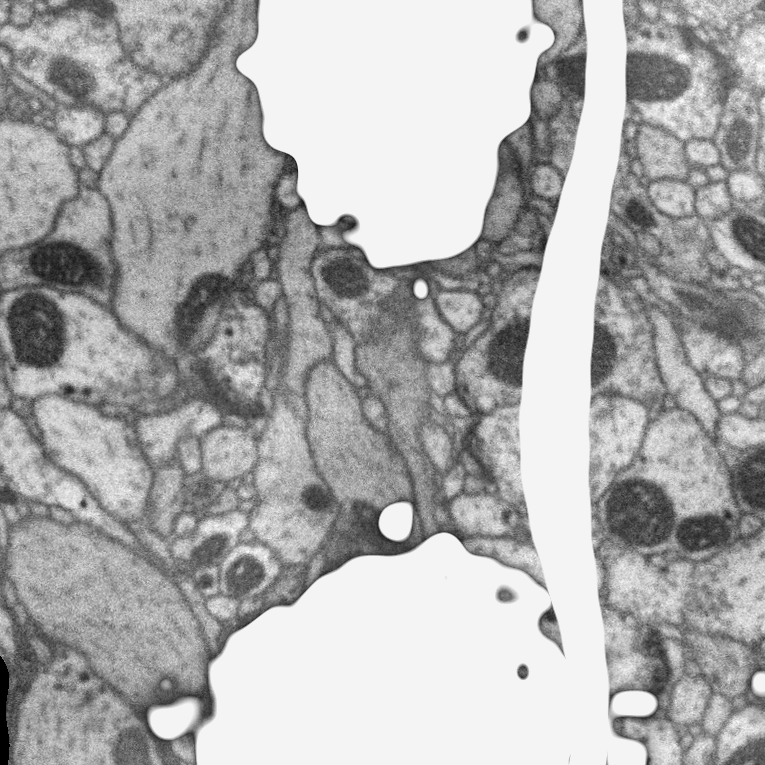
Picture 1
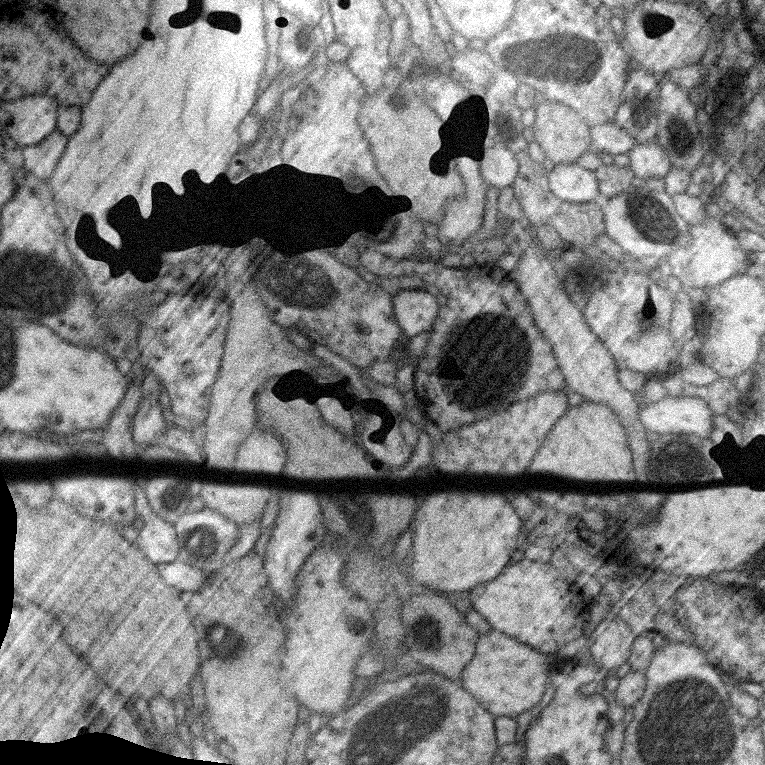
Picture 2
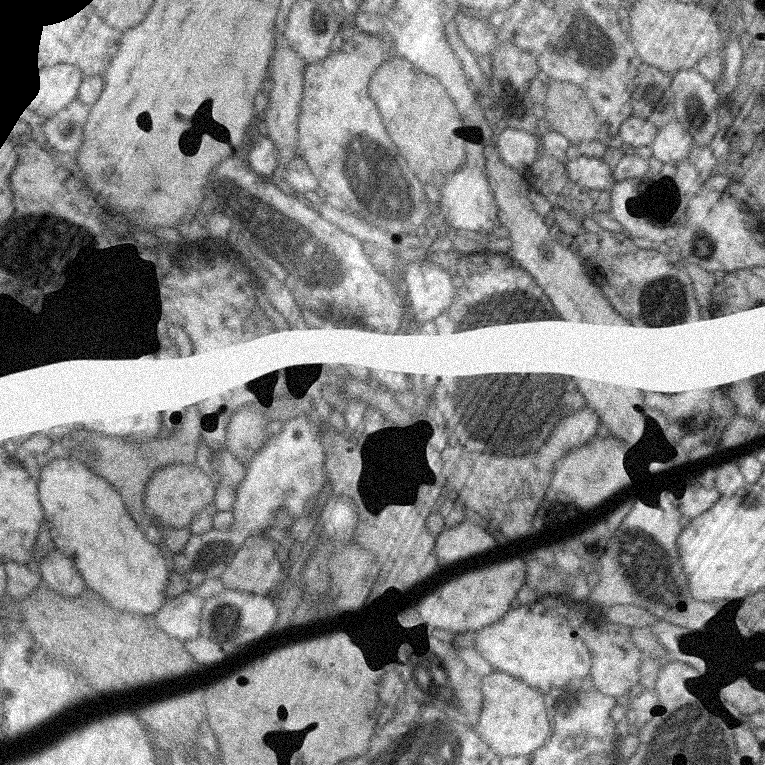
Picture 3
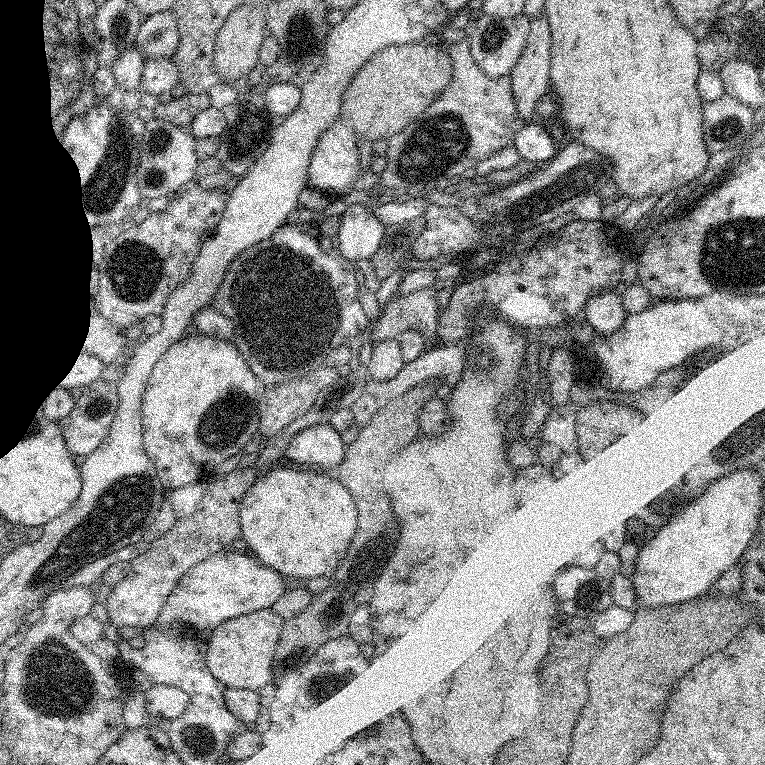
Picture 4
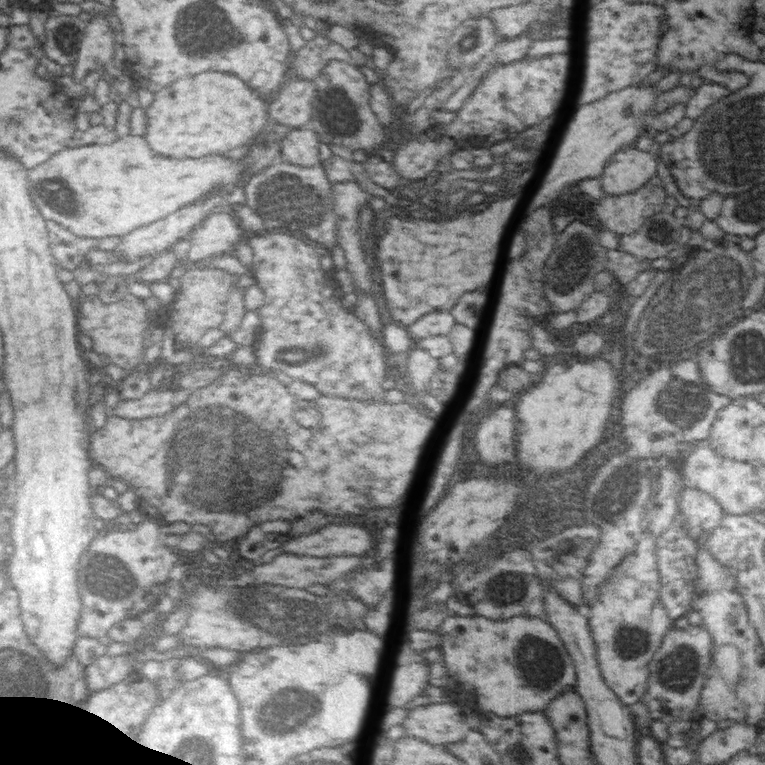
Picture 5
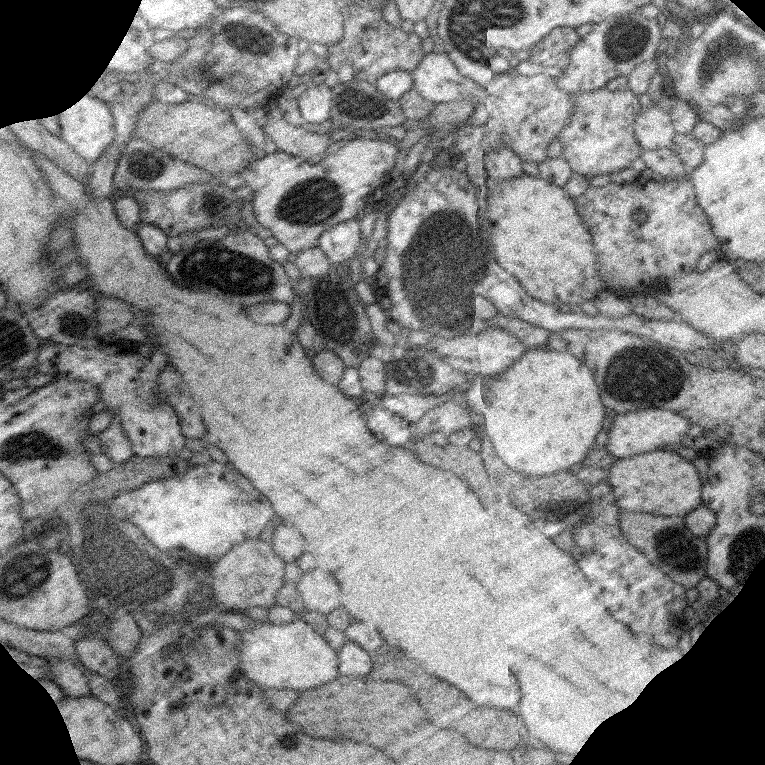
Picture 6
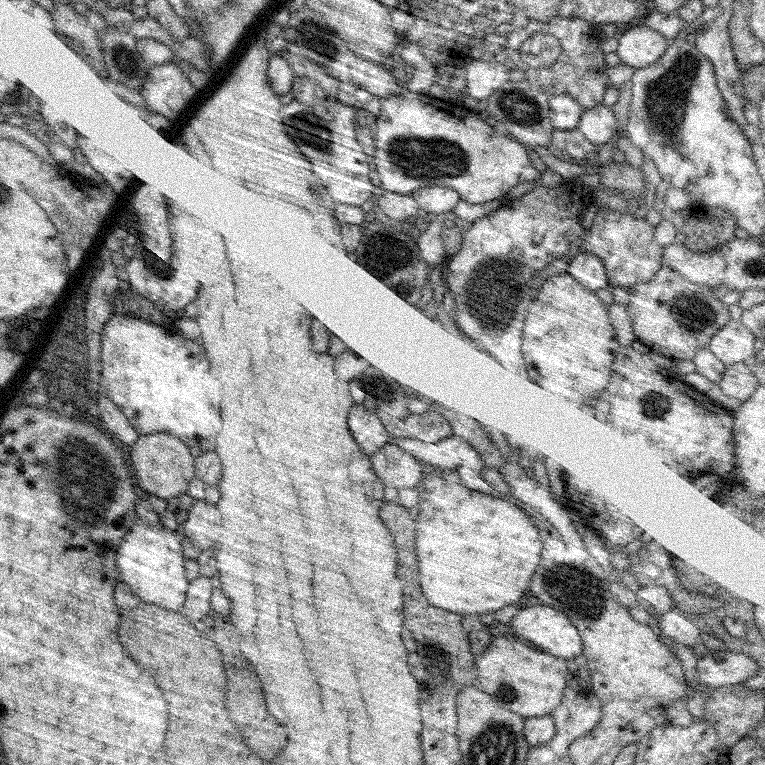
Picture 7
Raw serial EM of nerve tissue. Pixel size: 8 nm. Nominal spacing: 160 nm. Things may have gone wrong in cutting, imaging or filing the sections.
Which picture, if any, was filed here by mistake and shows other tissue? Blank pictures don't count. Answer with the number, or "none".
5

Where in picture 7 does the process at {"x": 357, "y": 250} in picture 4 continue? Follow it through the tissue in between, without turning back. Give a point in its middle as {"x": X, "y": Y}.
{"x": 439, "y": 200}

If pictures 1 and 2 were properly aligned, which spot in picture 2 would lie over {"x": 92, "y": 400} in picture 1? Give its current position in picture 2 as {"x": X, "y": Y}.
{"x": 35, "y": 424}

